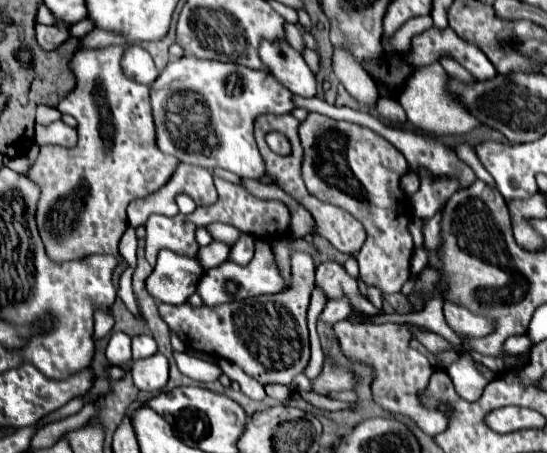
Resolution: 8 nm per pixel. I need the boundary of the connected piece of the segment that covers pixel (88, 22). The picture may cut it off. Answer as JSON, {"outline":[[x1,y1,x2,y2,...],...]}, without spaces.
{"outline":[[84,19,84,21,76,23,76,25,72,25,70,31,72,31,72,37,84,37,84,35,88,35,94,27,96,27,96,25,94,25,92,19]]}

